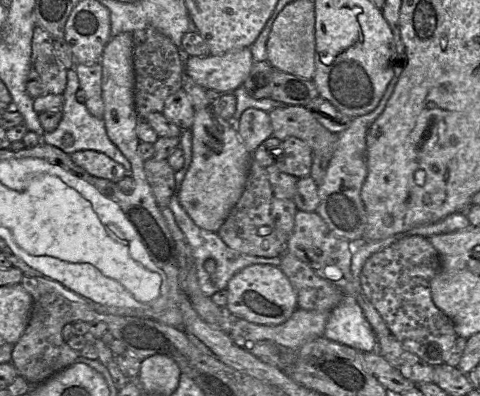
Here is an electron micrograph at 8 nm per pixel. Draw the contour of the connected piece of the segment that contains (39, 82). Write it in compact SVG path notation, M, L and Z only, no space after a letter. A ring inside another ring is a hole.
M35 27L31 68L26 84L26 91L33 99L48 94L63 95L66 89L67 70L55 54L54 41L46 30Z

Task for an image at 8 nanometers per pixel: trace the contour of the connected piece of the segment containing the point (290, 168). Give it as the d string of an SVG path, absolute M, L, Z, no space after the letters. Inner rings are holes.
M289 137L282 141L281 152L275 165L280 171L297 178L310 176L312 150L305 141Z

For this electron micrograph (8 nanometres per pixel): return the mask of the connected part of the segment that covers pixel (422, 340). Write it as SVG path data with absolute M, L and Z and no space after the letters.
M414 235L403 237L390 246L372 254L366 260L360 274L362 293L385 321L391 334L400 341L404 349L434 367L446 362L449 351L458 337L450 318L437 308L432 300L431 281L440 268L439 254L429 240Z

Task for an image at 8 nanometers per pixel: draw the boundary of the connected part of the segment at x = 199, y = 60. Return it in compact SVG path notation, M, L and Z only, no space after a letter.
M250 48L208 57L187 56L182 52L182 58L187 76L203 88L221 94L243 86L254 63Z

